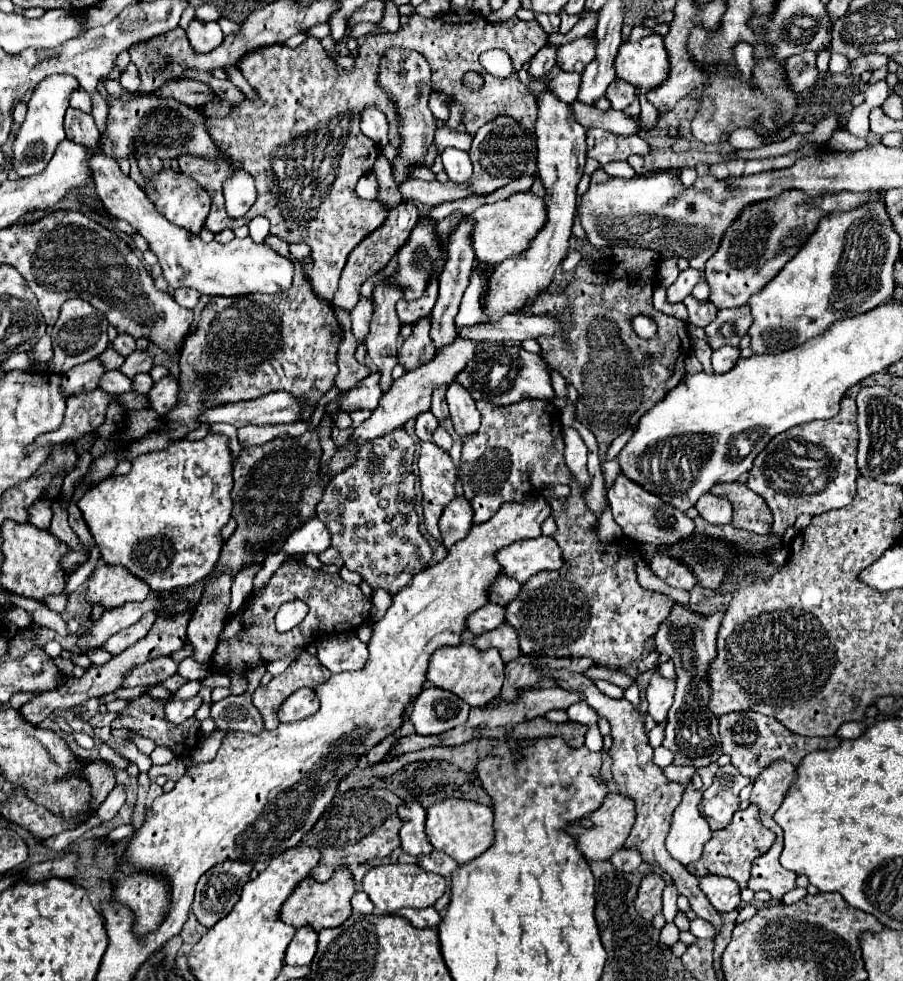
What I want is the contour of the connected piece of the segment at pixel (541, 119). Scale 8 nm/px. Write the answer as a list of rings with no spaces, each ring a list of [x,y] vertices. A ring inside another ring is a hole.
[[[551,89],[543,91],[543,97],[537,99],[537,123],[535,123],[535,137],[537,137],[537,173],[545,185],[545,203],[547,203],[547,223],[539,231],[539,235],[531,241],[531,247],[515,255],[501,265],[495,267],[489,287],[485,293],[483,313],[487,321],[499,321],[507,313],[519,313],[527,301],[535,301],[535,297],[547,291],[549,283],[553,281],[555,269],[567,255],[571,227],[575,221],[575,191],[577,183],[585,169],[587,159],[587,145],[585,145],[585,129],[575,121],[575,113],[571,113],[571,105],[563,105],[551,93]]]

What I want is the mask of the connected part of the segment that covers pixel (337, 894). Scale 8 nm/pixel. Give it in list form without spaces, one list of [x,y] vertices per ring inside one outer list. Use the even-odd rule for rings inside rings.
[[[347,867],[335,869],[333,877],[325,883],[319,883],[313,877],[307,877],[305,881],[299,883],[299,887],[293,891],[293,895],[283,903],[281,919],[293,927],[311,925],[315,931],[321,931],[325,927],[337,927],[351,915],[349,901],[353,895],[355,895],[355,881],[353,881],[353,873]]]

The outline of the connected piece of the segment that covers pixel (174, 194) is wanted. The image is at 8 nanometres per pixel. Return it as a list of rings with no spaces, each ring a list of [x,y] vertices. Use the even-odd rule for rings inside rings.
[[[163,169],[153,181],[145,181],[145,193],[155,203],[157,211],[163,213],[171,223],[191,231],[193,235],[199,235],[199,231],[203,229],[205,217],[209,215],[211,199],[197,181],[193,181],[183,173],[175,173],[173,169]]]

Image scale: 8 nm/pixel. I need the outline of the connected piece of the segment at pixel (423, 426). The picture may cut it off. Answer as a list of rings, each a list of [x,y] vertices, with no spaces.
[[[427,411],[427,413],[421,413],[419,417],[417,417],[417,437],[419,439],[425,439],[425,441],[429,441],[431,439],[431,433],[435,431],[435,427],[437,427],[439,423],[437,423],[437,419],[433,417],[433,413],[431,411]]]

